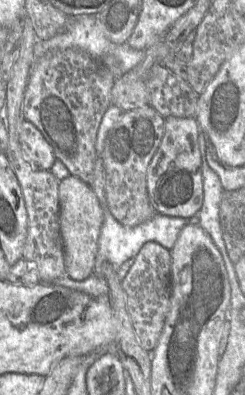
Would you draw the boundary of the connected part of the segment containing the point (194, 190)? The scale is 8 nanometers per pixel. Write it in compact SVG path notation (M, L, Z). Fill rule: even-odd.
M165 118L164 135L146 175L149 201L157 214L190 218L200 210L204 193L199 133L195 118Z

